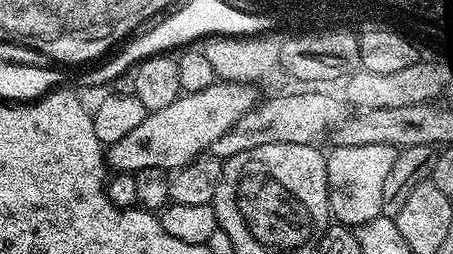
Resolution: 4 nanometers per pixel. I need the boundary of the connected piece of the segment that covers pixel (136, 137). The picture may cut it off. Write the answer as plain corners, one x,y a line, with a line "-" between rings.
216,81
198,92
182,93
178,99
171,101
171,105
167,105
167,109
148,112
143,125
131,129
123,141
108,144
108,166
117,173
134,173
147,166
169,173
185,167
206,154
213,141
227,133
255,106
253,90
252,86
244,83

